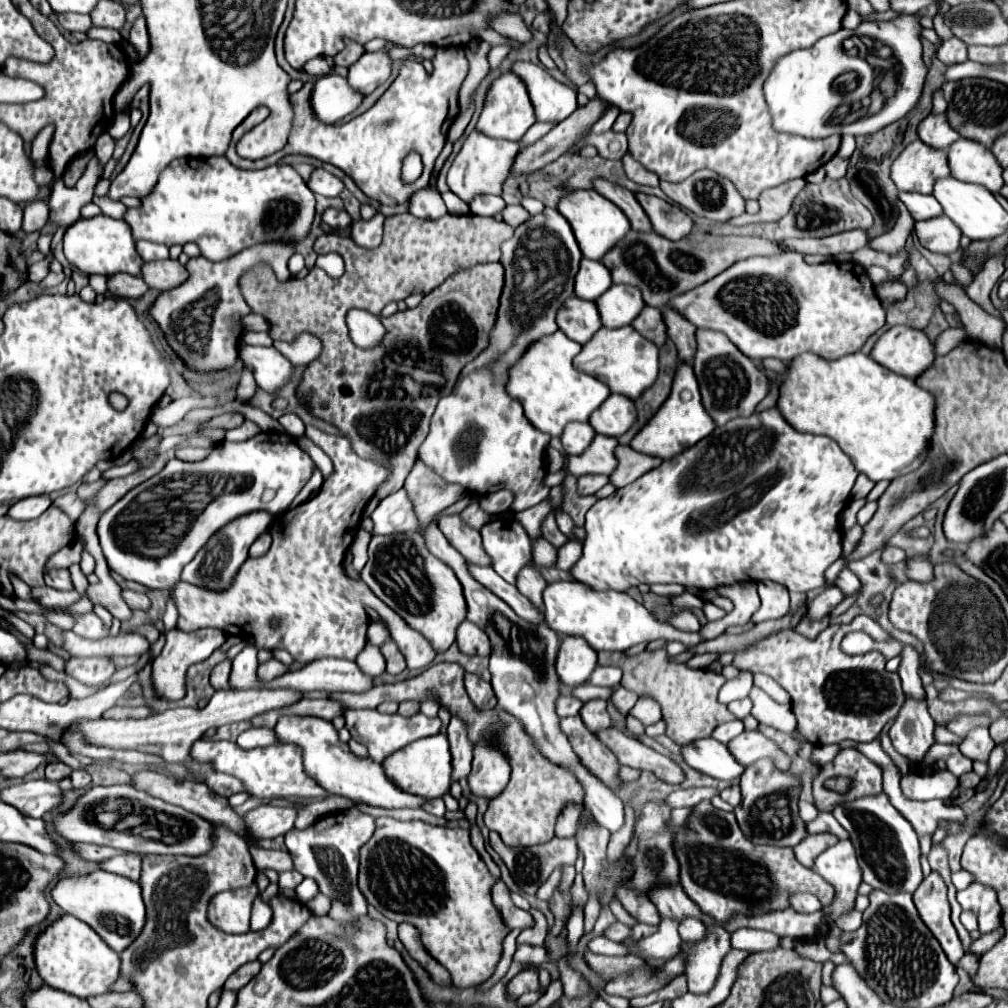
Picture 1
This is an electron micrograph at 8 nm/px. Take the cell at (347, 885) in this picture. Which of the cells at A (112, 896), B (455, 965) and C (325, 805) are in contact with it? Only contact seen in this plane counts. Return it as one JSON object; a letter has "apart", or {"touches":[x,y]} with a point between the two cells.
{"A":"apart","B":{"touches":[359,860]},"C":{"touches":[324,816]}}

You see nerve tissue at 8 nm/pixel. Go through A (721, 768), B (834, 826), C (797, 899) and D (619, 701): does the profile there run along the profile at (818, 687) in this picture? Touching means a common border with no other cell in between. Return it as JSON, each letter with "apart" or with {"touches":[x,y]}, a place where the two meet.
{"A":"apart","B":"apart","C":"apart","D":"apart"}

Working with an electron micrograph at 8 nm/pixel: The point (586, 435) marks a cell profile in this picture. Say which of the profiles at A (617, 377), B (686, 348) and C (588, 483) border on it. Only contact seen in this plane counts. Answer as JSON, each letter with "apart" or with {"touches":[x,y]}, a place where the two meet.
{"A":"apart","B":"apart","C":"apart"}

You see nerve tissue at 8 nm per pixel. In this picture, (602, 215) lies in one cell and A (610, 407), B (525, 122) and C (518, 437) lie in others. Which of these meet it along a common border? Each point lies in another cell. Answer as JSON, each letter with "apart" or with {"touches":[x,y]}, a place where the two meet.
{"A":"apart","B":"apart","C":{"touches":[571,229]}}

